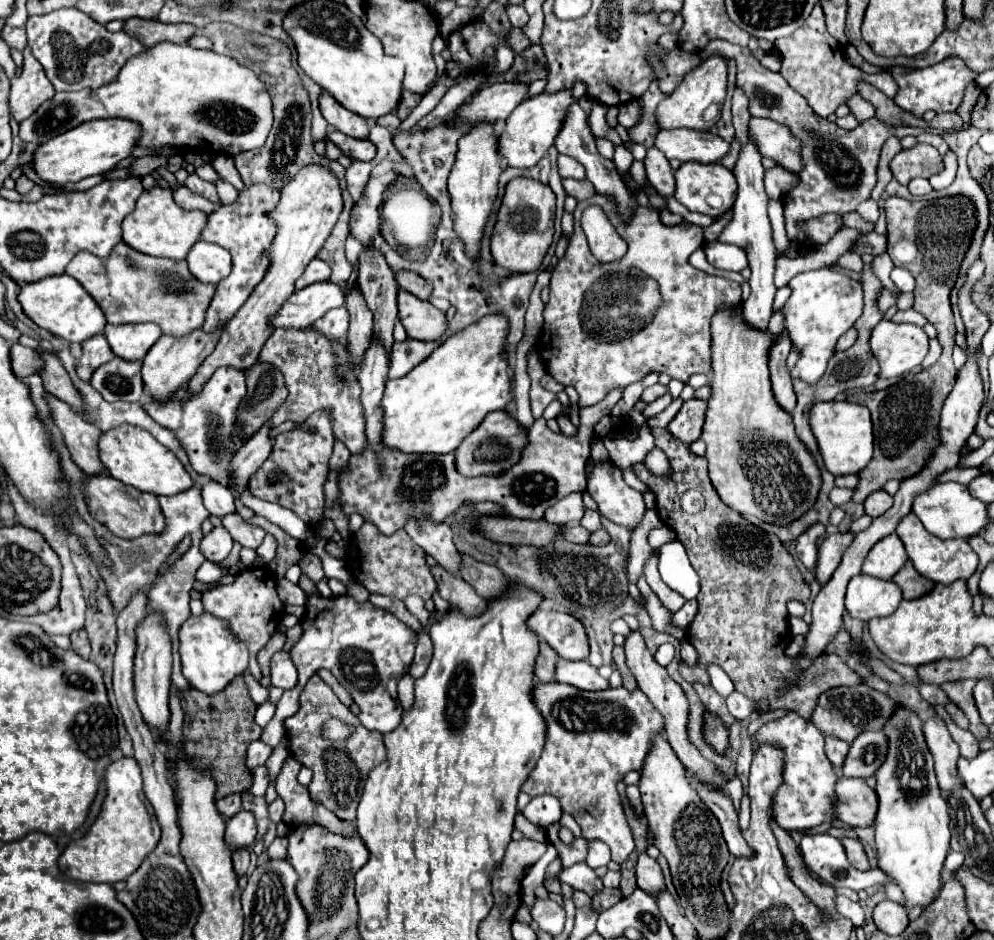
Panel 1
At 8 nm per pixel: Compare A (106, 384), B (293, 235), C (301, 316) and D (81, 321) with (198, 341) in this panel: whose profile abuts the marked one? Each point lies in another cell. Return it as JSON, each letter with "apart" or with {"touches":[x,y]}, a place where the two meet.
{"A":{"touches":[141,378]},"B":{"touches":[205,357]},"C":"apart","D":"apart"}

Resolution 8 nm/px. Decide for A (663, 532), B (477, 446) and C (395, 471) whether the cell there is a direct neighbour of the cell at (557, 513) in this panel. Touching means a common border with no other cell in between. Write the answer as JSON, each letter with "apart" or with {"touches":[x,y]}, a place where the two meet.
{"A":"apart","B":"apart","C":{"touches":[558,501]}}

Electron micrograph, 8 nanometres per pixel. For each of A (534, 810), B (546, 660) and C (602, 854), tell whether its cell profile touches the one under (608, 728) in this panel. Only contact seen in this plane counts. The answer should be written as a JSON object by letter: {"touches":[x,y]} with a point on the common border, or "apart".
{"A":{"touches":[554,797]},"B":{"touches":[546,682]},"C":{"touches":[605,846]}}

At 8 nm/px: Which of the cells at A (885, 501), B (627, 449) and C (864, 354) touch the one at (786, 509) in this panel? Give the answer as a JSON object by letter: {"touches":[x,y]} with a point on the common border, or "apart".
{"A":"apart","B":"apart","C":{"touches":[798,437]}}

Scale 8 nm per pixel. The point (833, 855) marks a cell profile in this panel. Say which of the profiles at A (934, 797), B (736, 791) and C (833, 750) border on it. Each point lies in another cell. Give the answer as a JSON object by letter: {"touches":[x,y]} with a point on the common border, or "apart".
{"A":{"touches":[885,873]},"B":"apart","C":"apart"}

